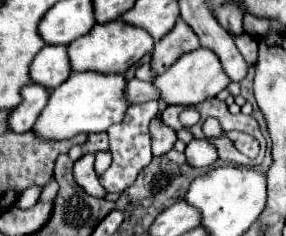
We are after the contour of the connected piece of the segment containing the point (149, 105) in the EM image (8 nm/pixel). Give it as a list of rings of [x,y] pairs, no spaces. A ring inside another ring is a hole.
[[[145,102],[145,104],[133,104],[125,112],[125,120],[119,124],[113,124],[107,134],[109,134],[109,152],[113,154],[111,166],[105,170],[105,174],[99,178],[103,188],[107,192],[123,192],[129,188],[137,174],[151,162],[151,140],[149,140],[149,122],[157,114],[157,102]]]

